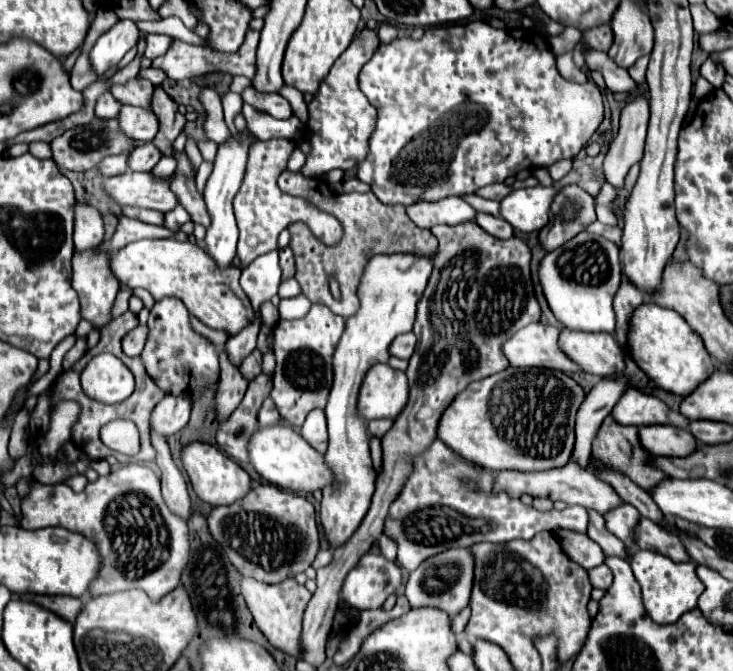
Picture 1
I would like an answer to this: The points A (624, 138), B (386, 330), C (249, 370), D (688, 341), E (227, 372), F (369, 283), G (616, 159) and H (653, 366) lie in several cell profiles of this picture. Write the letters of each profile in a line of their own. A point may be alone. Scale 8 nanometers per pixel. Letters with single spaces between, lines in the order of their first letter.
A G
B F
C
D H
E

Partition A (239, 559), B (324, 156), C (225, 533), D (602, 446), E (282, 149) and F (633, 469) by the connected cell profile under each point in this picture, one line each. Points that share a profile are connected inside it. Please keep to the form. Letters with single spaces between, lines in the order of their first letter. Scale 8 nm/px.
A C
B
D F
E

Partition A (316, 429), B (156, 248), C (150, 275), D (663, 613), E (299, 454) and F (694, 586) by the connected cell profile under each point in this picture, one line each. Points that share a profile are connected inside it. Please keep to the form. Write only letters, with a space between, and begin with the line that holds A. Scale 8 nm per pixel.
A
B C
D F
E

